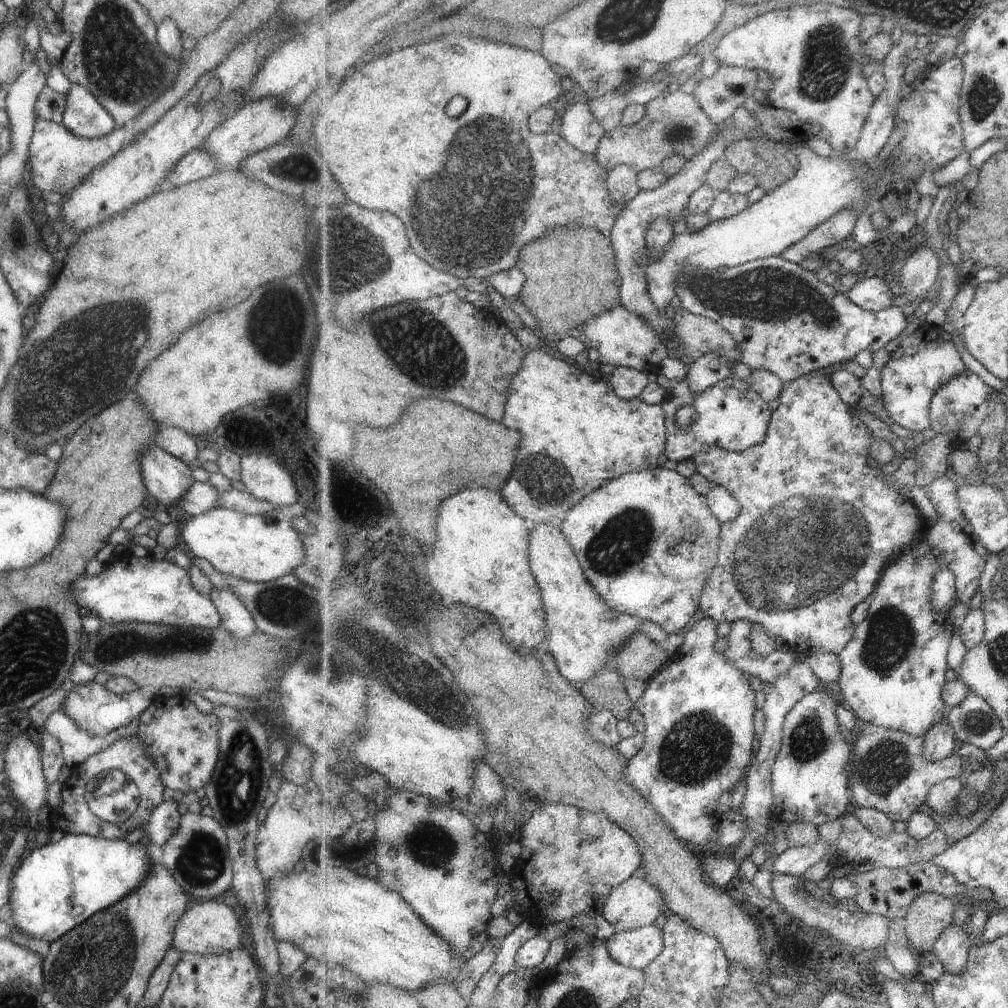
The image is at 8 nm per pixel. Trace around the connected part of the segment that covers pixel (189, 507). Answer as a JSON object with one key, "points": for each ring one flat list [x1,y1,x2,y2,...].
{"points":[[193,481,191,486,188,486,182,500,174,506,189,516,203,514,215,507,221,507,218,506,218,492,209,482]]}

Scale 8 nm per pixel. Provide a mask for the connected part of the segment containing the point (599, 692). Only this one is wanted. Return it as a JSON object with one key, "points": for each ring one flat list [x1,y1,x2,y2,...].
{"points":[[613,667,605,668,599,676,587,682,573,684,597,711,607,709,619,721,629,718,629,712,633,710,633,702,627,695,622,676]]}

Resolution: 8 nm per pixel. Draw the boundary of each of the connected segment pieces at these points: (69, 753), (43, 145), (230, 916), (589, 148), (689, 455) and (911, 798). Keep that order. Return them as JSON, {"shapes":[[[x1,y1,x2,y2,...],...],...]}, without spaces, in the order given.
{"shapes":[[[57,710,49,715,41,731,59,741,64,764,72,768,91,755,97,754,107,745,113,744,118,738,135,735,137,725,140,723,138,718,139,716,133,718,129,724,109,731,105,736,92,737,84,730,78,729,64,712]],[[37,116,33,121,27,158,30,159,31,182,35,188,45,192,55,192,62,196,70,191,95,167,103,164,112,154,123,147,125,128,115,127,105,136,88,139,69,132,63,125,43,120]],[[198,900,187,907,180,919,175,923,171,946,183,953,198,955,218,955,231,952,241,947,241,927,231,908,219,900]],[[577,99,565,110,559,133,575,148,595,155,605,131,597,122,589,104,583,100,580,104,580,99]],[[729,378,723,384,715,384,701,394,692,393,693,400,689,407,693,409,694,419,688,429,676,429,675,415,670,414,672,412,671,400,665,399,660,404,665,411,665,427,667,428,667,444,665,444,663,459,676,462,690,459,697,468,695,454,701,450,703,444,720,444,732,451,744,451,766,441,772,419,771,408,747,382]],[[861,722,856,737,848,771,852,802,859,807,880,810,895,822,907,824,921,804,926,804,932,786,948,778,963,778,970,770,969,760,960,757,957,751,936,763,926,759,924,737,865,722]]]}

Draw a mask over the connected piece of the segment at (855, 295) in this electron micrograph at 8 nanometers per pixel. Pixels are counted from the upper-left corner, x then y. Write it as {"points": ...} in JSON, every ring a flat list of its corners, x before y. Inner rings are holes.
{"points":[[867,277,858,282,846,295,860,307,871,312,879,312,893,306,893,292,887,285,888,279]]}

